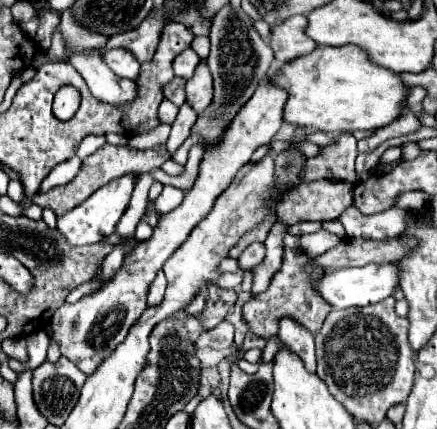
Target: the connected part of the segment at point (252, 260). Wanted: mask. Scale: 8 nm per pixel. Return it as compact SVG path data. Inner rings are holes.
M254 242L240 254L240 268L242 270L254 268L264 260L264 256L266 256L266 246L260 244L260 242Z

